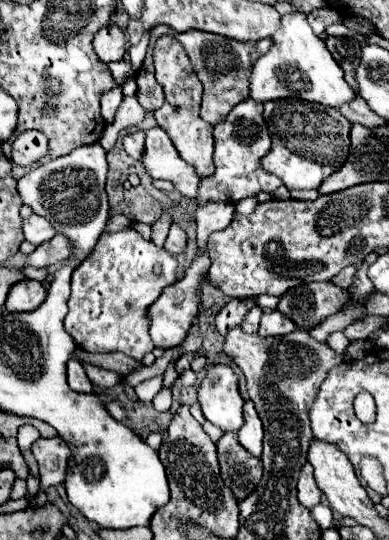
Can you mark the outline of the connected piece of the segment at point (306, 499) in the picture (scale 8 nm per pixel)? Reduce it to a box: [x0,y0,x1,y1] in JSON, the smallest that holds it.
[297,464,321,508]

